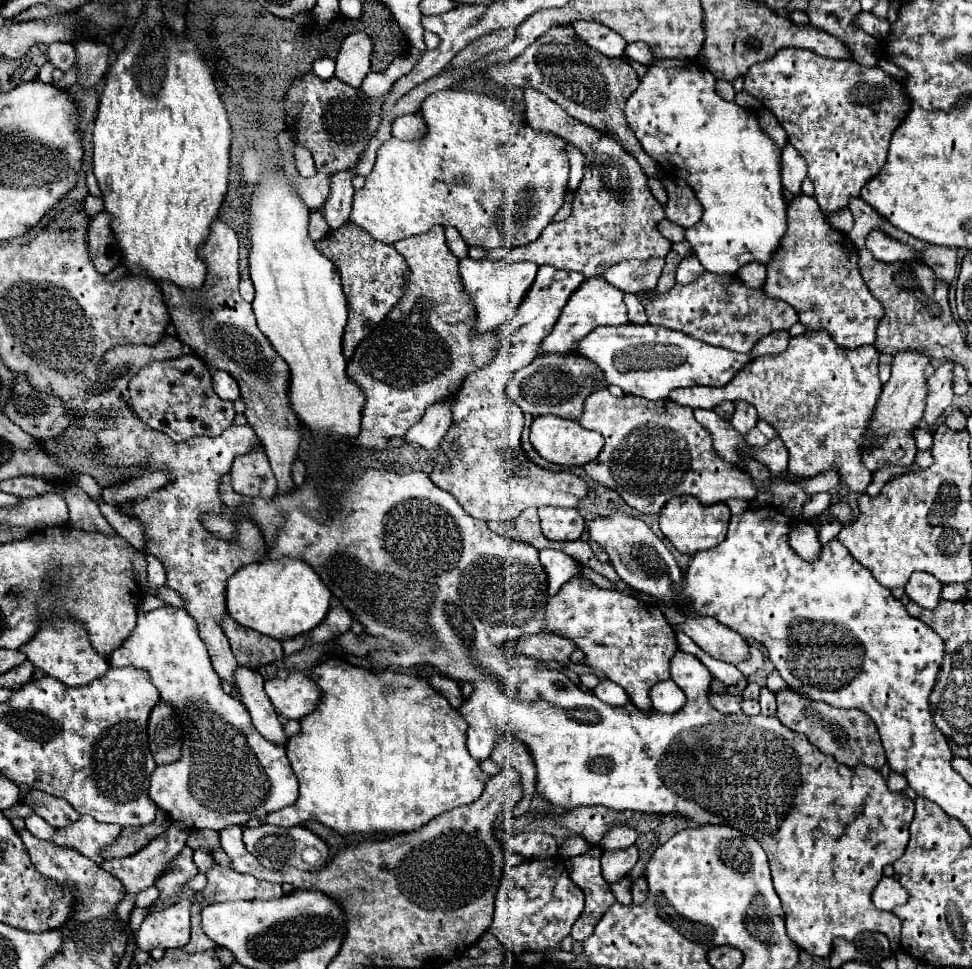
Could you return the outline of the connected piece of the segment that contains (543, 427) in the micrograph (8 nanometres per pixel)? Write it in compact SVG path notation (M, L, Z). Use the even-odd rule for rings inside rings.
M542 415L532 421L530 441L532 441L534 449L546 461L564 465L564 467L582 467L582 465L594 461L604 445L604 439L600 433L586 431L582 425L578 425L578 421L570 421L570 419L562 419L562 417L554 417L554 415Z

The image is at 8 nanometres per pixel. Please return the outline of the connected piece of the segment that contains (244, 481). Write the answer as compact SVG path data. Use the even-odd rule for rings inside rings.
M258 443L250 453L238 455L232 465L232 487L240 495L248 497L274 497L276 479L270 469L266 451Z

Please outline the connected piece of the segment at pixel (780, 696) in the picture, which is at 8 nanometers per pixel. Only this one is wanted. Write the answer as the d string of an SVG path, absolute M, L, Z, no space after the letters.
M784 689L784 691L776 693L776 701L778 701L776 717L788 729L806 735L812 745L822 749L822 753L832 755L836 761L840 761L848 767L864 763L872 769L882 769L882 765L886 763L886 755L884 755L882 743L880 743L878 729L876 729L874 721L860 709L832 707L822 701L812 701L812 699L800 697L792 689Z

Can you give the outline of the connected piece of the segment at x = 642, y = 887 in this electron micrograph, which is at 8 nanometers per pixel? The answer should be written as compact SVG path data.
M638 877L638 879L632 883L632 899L634 899L634 903L642 903L642 899L646 897L646 891L648 891L646 879L644 879L644 877Z

